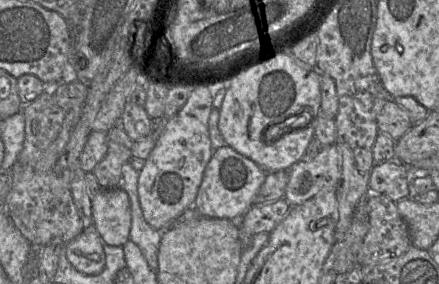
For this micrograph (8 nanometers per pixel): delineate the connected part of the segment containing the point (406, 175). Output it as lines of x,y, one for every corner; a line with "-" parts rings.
397,160
375,164
369,179
369,190
399,202
411,198
410,182
414,171

